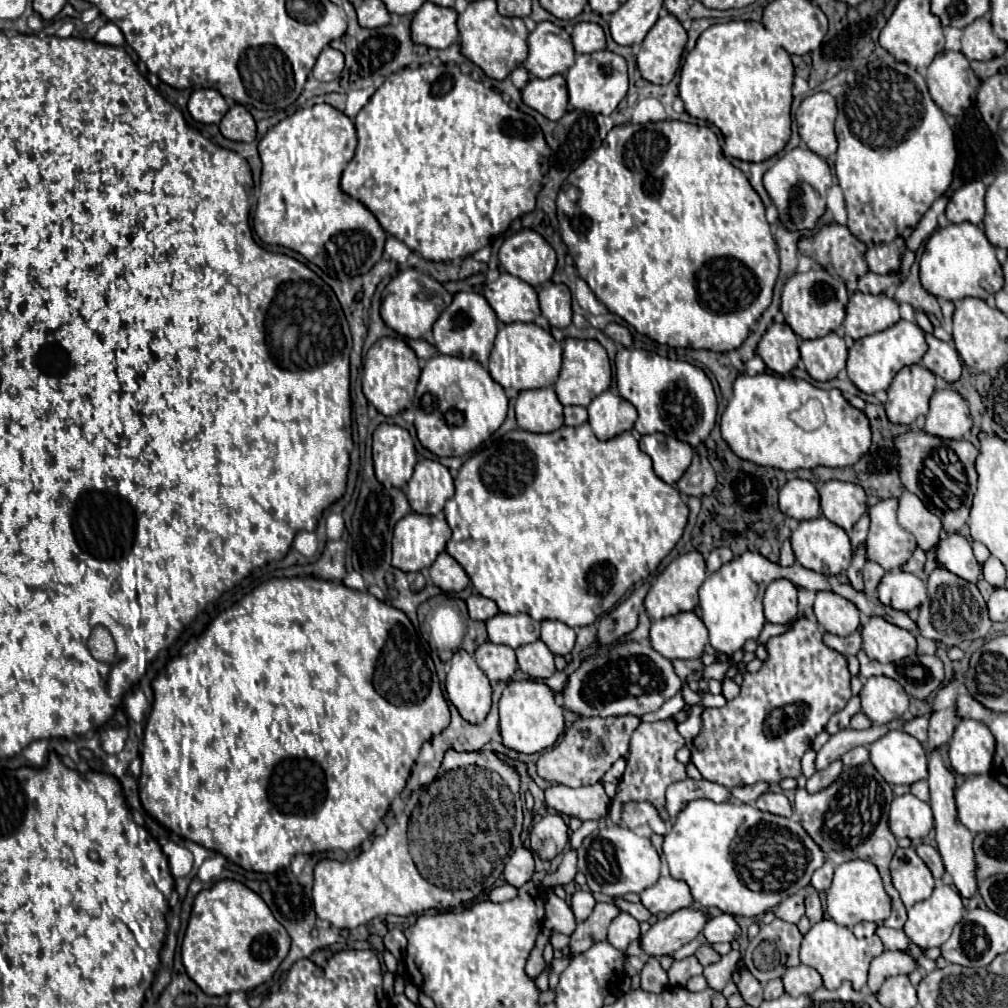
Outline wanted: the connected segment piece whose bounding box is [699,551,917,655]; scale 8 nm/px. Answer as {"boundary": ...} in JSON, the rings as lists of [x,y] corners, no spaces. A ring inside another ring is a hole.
{"boundary":[[[745,551],[739,557],[733,557],[729,563],[721,565],[715,573],[711,573],[701,589],[699,589],[699,607],[701,607],[701,619],[705,623],[705,627],[709,629],[709,641],[713,645],[713,649],[733,655],[735,651],[739,651],[745,641],[749,639],[757,639],[763,625],[765,625],[765,617],[763,617],[763,593],[767,589],[767,585],[775,579],[789,579],[791,583],[795,583],[797,587],[805,587],[805,589],[813,589],[813,591],[833,591],[849,601],[853,601],[857,605],[857,609],[871,617],[871,615],[879,615],[885,617],[889,623],[903,627],[907,631],[917,631],[915,621],[911,621],[907,617],[907,613],[897,611],[889,605],[883,605],[877,597],[867,595],[863,591],[853,589],[851,585],[843,585],[837,581],[837,577],[821,577],[819,573],[813,573],[809,569],[803,569],[801,565],[791,565],[791,567],[781,567],[777,563],[771,563],[767,557],[763,557],[761,553],[753,553],[753,551]]]}

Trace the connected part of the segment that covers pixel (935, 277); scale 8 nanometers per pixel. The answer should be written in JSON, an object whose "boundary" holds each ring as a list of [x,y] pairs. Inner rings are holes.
{"boundary":[[[951,223],[943,229],[937,229],[921,255],[921,283],[929,293],[941,299],[957,301],[963,297],[979,297],[987,299],[989,295],[995,295],[1003,281],[1001,265],[995,257],[995,247],[987,241],[983,229],[973,223]]]}

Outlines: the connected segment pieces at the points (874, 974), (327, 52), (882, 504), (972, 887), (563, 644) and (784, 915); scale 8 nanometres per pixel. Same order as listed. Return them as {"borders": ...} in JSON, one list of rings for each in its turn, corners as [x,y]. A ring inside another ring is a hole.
{"borders":[[[[885,951],[883,955],[875,957],[871,961],[869,969],[869,981],[867,987],[877,993],[877,989],[883,985],[883,981],[891,975],[909,975],[915,969],[915,961],[905,951]]],[[[327,45],[317,57],[317,63],[313,67],[313,77],[317,81],[335,81],[341,75],[343,65],[345,65],[343,53]]],[[[895,497],[881,499],[869,511],[869,515],[871,515],[871,527],[869,527],[869,535],[867,535],[867,559],[879,563],[885,571],[899,571],[911,559],[913,551],[917,549],[913,533],[909,533],[907,529],[903,529],[899,525],[899,521],[897,521],[897,503],[899,501]]],[[[941,747],[933,749],[929,753],[929,779],[927,779],[927,783],[929,783],[929,791],[931,791],[929,803],[931,803],[931,809],[933,809],[933,815],[935,815],[937,845],[939,845],[939,853],[943,857],[945,869],[951,875],[961,897],[971,897],[977,891],[977,877],[973,877],[973,869],[977,869],[977,865],[973,865],[973,847],[971,847],[973,835],[957,819],[957,807],[955,807],[955,797],[953,797],[955,775],[945,765],[945,749],[941,749]]],[[[541,621],[541,641],[551,653],[567,655],[575,645],[575,631],[561,621]]],[[[791,895],[787,897],[781,905],[773,909],[777,919],[789,921],[789,923],[799,923],[799,919],[805,915],[805,905],[803,905],[803,895]]]]}

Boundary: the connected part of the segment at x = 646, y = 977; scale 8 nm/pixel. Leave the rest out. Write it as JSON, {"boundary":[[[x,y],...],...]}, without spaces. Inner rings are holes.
{"boundary":[[[649,957],[645,961],[645,967],[641,969],[641,989],[661,993],[663,987],[669,985],[667,973],[663,973],[663,967],[659,965],[657,957]]]}

